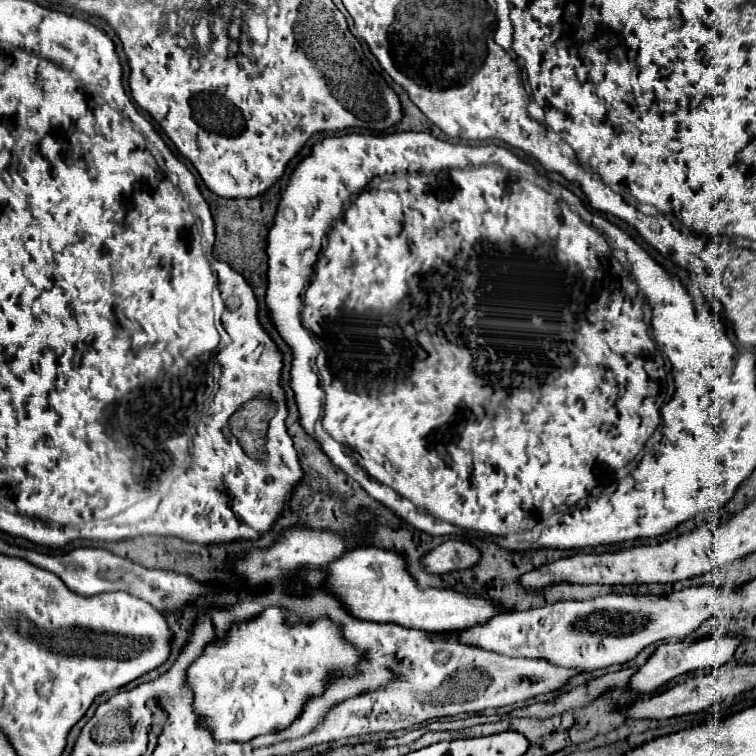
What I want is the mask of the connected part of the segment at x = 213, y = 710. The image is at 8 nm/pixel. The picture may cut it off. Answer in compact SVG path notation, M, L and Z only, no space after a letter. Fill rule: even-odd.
M266 608L258 618L236 624L228 632L224 644L208 646L206 652L188 668L188 684L194 692L196 712L202 716L202 724L216 740L248 742L258 734L280 730L298 718L304 700L324 692L324 680L331 675L341 677L357 673L357 665L364 659L365 653L354 650L354 646L342 638L338 624L328 618L320 618L314 624L288 626L284 622L286 616L288 612L282 608ZM342 652L348 652L348 656L344 658Z

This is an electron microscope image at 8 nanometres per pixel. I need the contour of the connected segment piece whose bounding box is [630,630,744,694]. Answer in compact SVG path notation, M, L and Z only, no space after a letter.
M714 630L710 636L706 636L702 640L680 640L680 642L660 644L656 648L656 652L648 658L648 662L630 678L630 686L632 686L632 690L646 694L646 692L654 692L656 688L670 682L672 678L688 674L688 672L702 670L702 668L718 670L734 656L734 652L742 640L744 640L744 636L730 636L720 630Z

